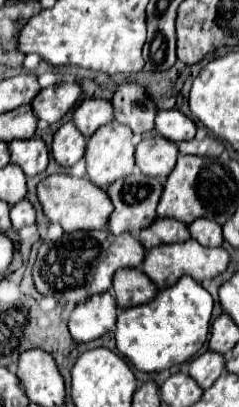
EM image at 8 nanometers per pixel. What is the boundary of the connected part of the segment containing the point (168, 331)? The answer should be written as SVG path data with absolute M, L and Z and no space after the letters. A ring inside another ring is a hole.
M185 275L173 287L159 291L159 295L151 303L129 307L129 309L121 311L121 315L117 317L117 329L115 329L117 349L121 355L129 357L129 361L139 371L151 373L151 371L169 369L171 365L181 365L181 363L189 361L193 355L197 355L199 349L203 347L203 343L207 339L207 331L209 331L211 311L213 311L213 299L211 299L209 291L203 289L203 285L199 281Z

